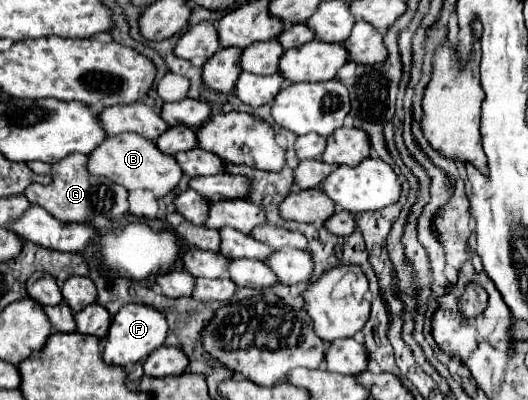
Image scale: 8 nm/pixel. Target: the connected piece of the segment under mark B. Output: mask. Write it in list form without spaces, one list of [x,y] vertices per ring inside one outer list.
[[[119,133],[107,137],[101,145],[97,145],[97,149],[89,153],[87,171],[91,175],[107,177],[117,185],[123,185],[127,191],[135,191],[135,189],[153,191],[157,199],[171,193],[183,175],[173,155],[161,153],[153,141],[137,137],[135,133]]]

